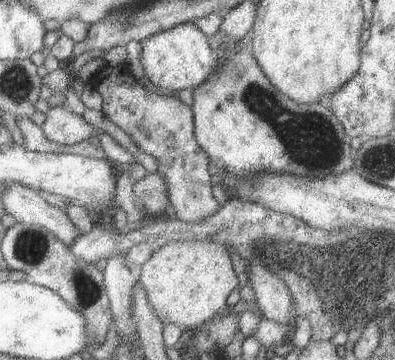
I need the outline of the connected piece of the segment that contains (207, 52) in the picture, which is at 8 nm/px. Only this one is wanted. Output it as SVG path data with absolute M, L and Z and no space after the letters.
M192 22L176 25L141 42L141 63L145 68L145 83L152 88L165 88L175 95L183 90L193 91L205 83L218 66L219 57L211 49L206 36Z

